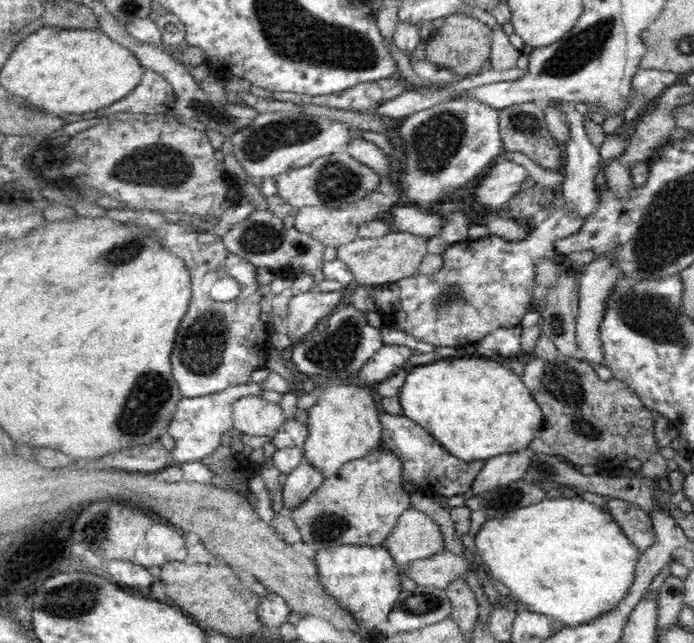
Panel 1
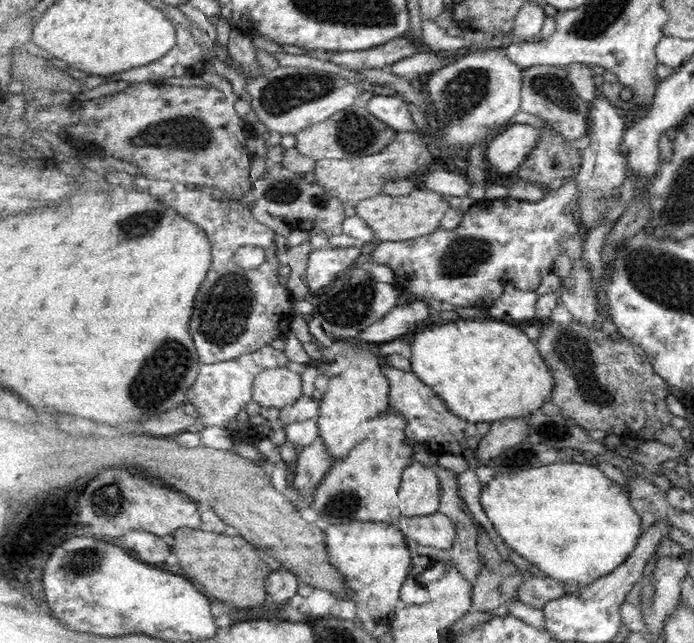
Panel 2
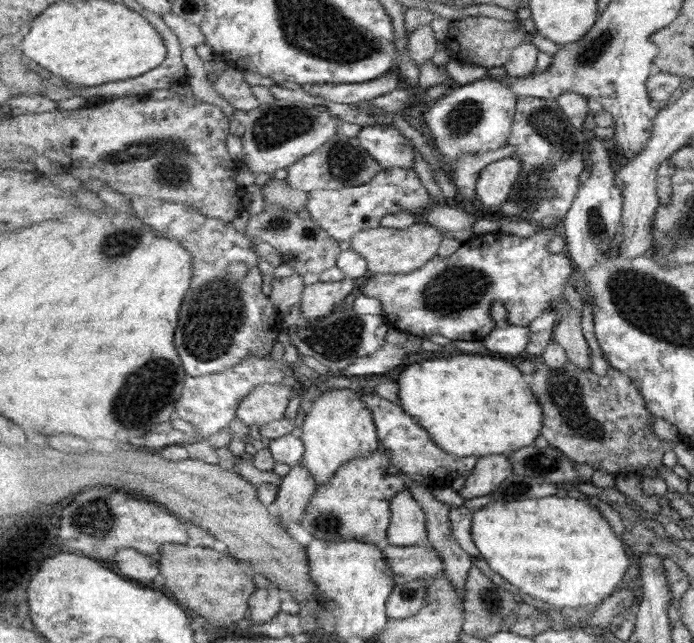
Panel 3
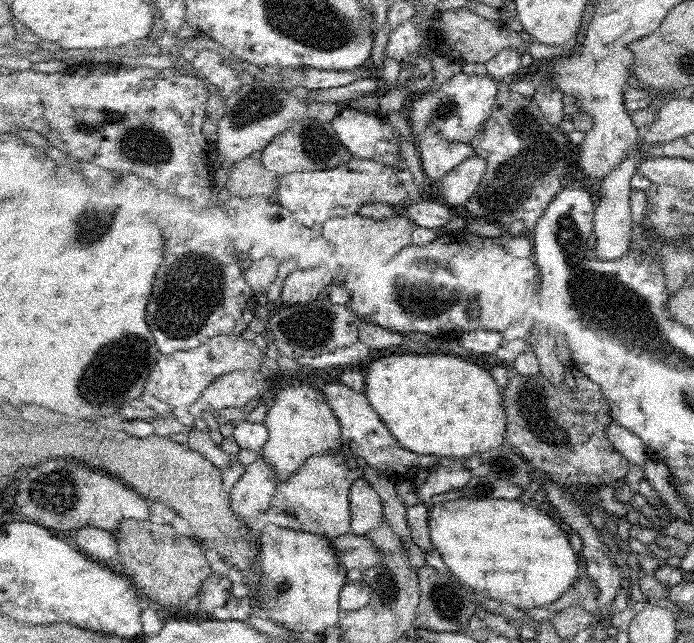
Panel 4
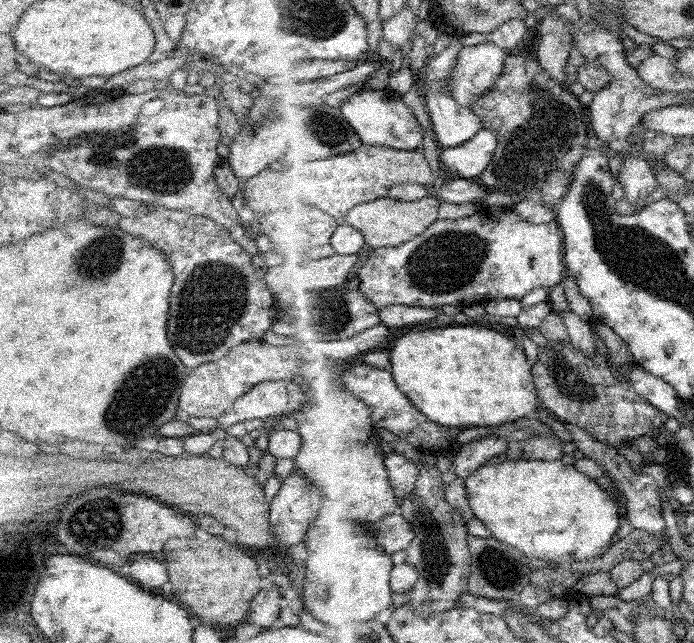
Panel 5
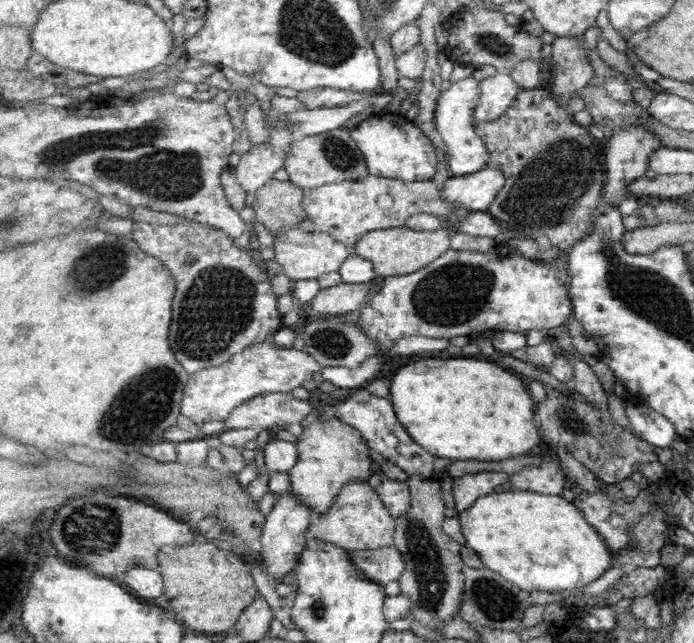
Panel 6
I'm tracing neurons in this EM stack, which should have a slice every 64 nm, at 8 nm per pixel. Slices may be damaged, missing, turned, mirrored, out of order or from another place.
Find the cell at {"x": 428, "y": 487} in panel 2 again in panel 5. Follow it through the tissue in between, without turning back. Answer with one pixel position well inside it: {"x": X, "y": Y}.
{"x": 403, "y": 473}

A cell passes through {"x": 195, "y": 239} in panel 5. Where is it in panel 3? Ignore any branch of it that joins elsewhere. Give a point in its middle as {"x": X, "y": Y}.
{"x": 225, "y": 321}

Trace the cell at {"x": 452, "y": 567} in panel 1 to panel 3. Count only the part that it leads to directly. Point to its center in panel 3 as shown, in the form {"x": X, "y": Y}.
{"x": 415, "y": 562}

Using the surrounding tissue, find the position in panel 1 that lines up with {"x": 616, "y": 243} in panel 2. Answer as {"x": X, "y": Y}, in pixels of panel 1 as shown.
{"x": 599, "y": 278}

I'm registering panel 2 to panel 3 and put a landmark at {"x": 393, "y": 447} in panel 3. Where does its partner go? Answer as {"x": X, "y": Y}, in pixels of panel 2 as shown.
{"x": 401, "y": 415}

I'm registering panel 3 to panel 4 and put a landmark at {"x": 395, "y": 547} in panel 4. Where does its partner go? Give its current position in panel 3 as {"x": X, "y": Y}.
{"x": 438, "y": 552}

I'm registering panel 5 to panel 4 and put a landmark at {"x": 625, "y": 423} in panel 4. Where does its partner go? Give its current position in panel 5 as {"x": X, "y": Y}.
{"x": 656, "y": 372}

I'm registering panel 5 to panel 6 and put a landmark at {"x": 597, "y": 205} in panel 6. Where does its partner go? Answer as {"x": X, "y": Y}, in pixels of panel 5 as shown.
{"x": 587, "y": 168}

